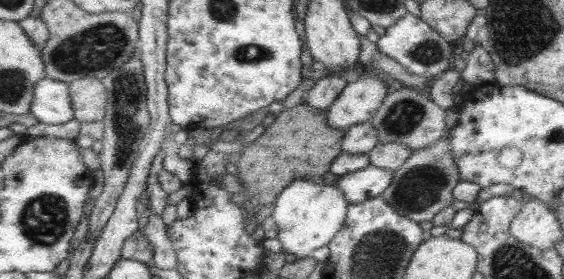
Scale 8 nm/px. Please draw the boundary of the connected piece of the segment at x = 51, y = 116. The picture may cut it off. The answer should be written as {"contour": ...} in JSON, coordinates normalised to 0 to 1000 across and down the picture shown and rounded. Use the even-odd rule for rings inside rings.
{"contour":[[[82,276],[64,305],[57,412],[82,444],[113,444],[135,427],[124,301]]]}

